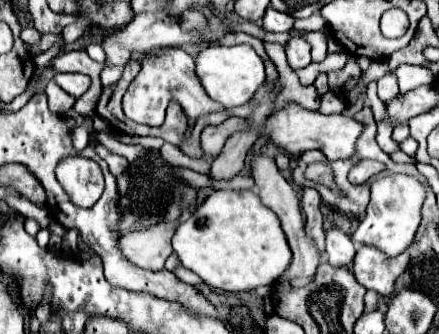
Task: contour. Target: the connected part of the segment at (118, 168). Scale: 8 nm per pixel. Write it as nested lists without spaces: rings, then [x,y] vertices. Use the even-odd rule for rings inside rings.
[[[94,143],[94,151],[108,163],[108,167],[110,167],[110,173],[114,175],[114,177],[120,177],[124,171],[126,171],[126,167],[128,167],[128,161],[124,159],[124,157],[120,157],[120,155],[116,155],[116,153],[112,153],[112,151],[108,151],[102,143]]]

